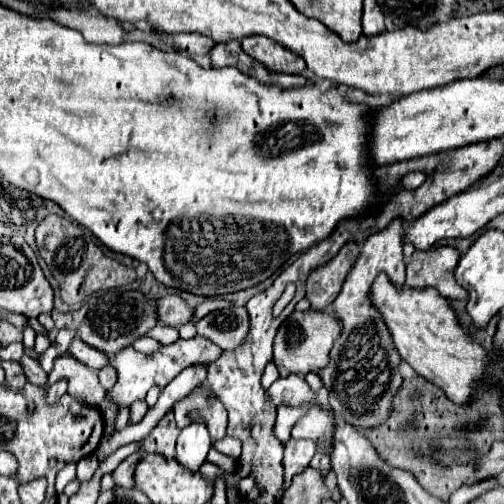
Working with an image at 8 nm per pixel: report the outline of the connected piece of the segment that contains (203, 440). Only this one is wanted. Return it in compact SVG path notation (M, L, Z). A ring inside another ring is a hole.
M195 419L177 437L177 461L189 471L199 471L199 467L205 463L209 449L211 439L203 419Z

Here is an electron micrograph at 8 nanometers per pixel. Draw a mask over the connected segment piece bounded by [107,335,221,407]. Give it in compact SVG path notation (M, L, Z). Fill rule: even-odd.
M201 335L193 337L193 339L179 339L177 343L169 345L169 347L159 347L155 353L151 355L143 355L143 353L137 353L131 345L121 349L117 353L117 361L115 359L109 359L109 365L113 365L117 369L117 383L107 391L107 397L119 405L131 405L133 401L143 401L147 397L147 391L151 387L159 387L163 389L173 377L177 377L183 369L191 367L191 365L209 365L213 363L217 357L221 355L221 349L203 339Z

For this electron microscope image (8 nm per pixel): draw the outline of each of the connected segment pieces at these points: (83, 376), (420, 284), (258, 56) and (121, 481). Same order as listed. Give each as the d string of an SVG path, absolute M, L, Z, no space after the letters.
M63 355L55 361L53 371L49 373L49 383L57 383L61 379L65 379L69 383L67 393L71 397L75 397L77 401L83 401L87 405L95 405L97 409L101 407L101 403L105 399L105 389L101 387L97 373L93 369L77 363L69 355Z
M439 247L431 251L415 251L407 267L407 287L437 289L445 299L465 299L467 291L455 281L455 267L459 251L453 247Z
M251 35L251 37L245 37L241 45L249 57L259 61L269 71L291 73L291 75L299 75L305 71L305 61L299 55L291 53L287 47L271 41L269 37Z
M139 449L139 453L133 453L129 455L115 471L113 471L113 479L115 479L115 485L123 487L123 489L133 489L135 485L135 479L133 479L133 473L135 473L135 465L141 461L141 457L145 455L143 449Z

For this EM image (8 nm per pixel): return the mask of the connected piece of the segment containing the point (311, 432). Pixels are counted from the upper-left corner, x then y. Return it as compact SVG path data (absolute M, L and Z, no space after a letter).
M311 407L293 427L291 437L295 439L313 439L317 443L317 455L311 461L313 469L323 473L323 479L331 471L329 467L329 451L333 443L333 411L325 411L321 407Z

